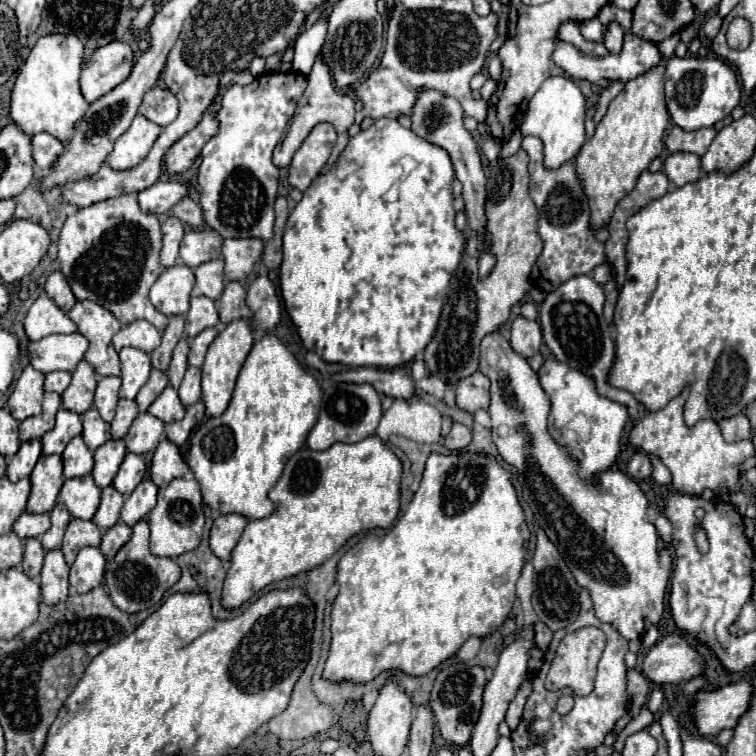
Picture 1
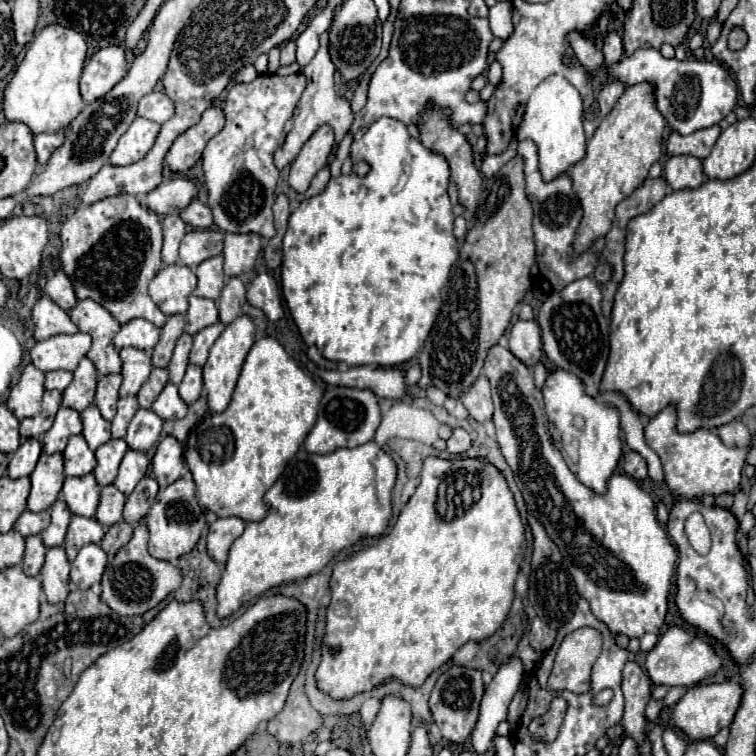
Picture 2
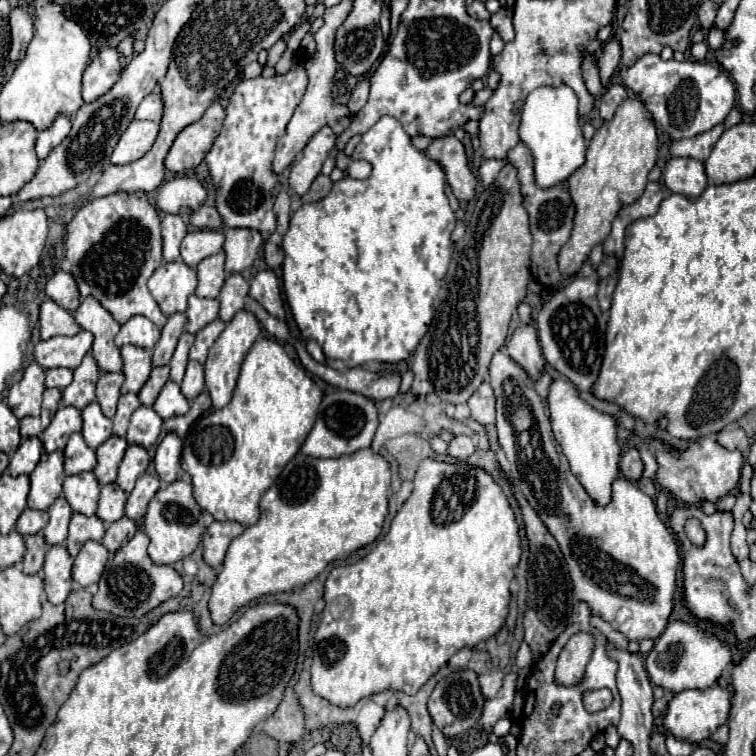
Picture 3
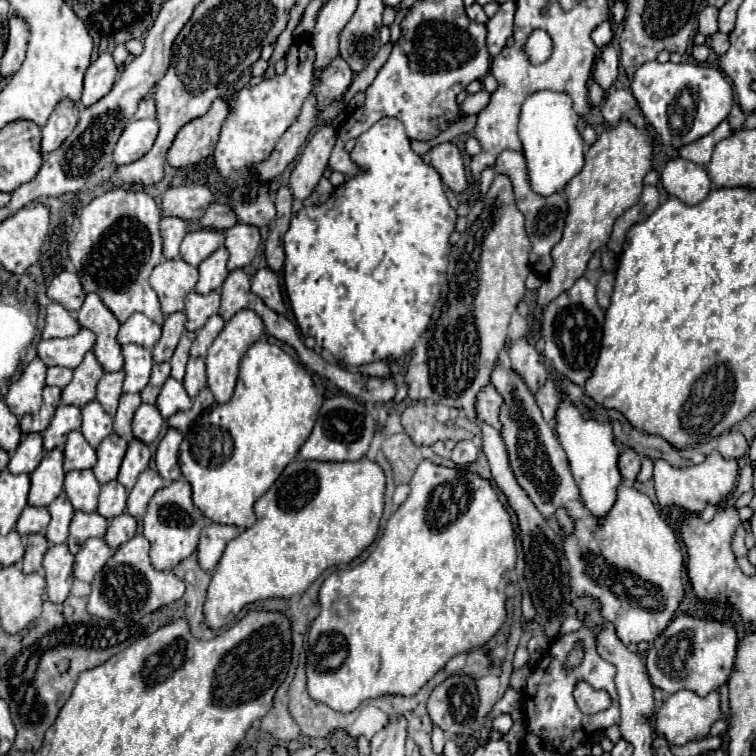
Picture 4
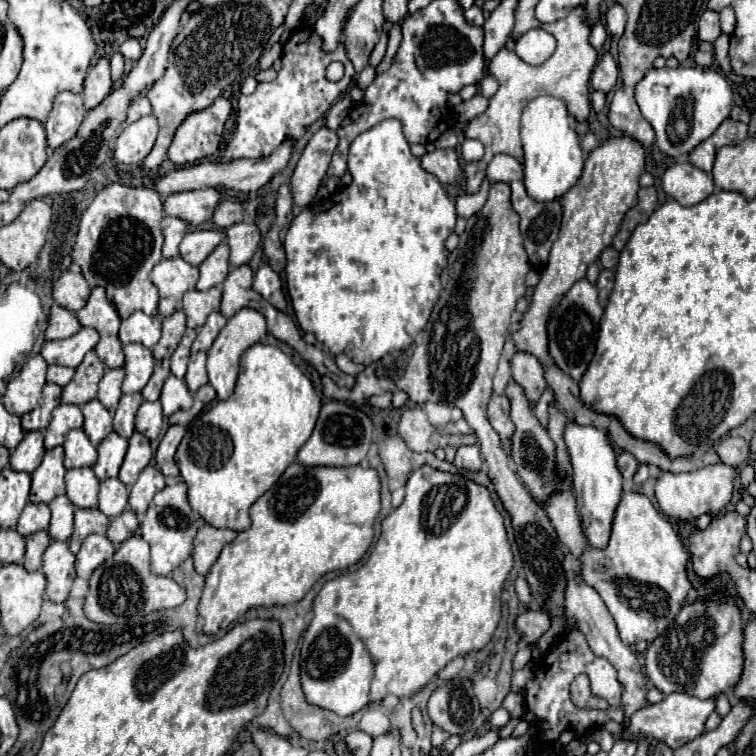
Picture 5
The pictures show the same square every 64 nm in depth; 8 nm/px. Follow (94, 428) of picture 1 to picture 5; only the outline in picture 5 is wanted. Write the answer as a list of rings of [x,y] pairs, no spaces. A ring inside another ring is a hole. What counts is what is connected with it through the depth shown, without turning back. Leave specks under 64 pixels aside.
[[[98,400],[86,402],[82,406],[82,414],[84,414],[82,430],[86,432],[88,440],[94,446],[98,446],[112,432],[112,416],[110,416],[110,412]]]

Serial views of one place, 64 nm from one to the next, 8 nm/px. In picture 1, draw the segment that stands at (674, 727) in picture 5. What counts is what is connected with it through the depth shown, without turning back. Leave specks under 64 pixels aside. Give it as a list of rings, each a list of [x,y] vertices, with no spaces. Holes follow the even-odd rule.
[[[748,680],[732,682],[714,692],[698,692],[692,716],[702,736],[716,736],[724,728],[734,728],[752,702],[754,684]]]

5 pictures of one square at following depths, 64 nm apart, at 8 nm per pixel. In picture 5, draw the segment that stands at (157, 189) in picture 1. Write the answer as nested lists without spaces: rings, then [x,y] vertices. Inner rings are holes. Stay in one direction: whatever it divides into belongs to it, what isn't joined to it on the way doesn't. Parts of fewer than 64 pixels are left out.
[[[214,188],[174,192],[164,200],[164,212],[188,224],[202,224],[212,218],[214,208],[220,204],[220,194]]]

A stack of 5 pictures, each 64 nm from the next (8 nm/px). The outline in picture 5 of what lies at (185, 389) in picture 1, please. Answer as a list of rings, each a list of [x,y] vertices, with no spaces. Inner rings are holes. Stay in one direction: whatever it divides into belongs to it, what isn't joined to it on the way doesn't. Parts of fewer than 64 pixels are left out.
[[[196,352],[190,356],[190,362],[188,362],[188,372],[184,376],[186,384],[188,384],[188,390],[194,394],[200,386],[204,386],[208,382],[208,376],[206,376],[206,352]]]

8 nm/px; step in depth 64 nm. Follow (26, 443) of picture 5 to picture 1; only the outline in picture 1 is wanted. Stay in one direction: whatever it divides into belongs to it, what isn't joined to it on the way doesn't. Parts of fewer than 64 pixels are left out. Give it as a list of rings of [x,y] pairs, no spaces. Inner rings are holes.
[[[28,440],[20,444],[20,450],[12,456],[8,468],[6,468],[6,476],[12,482],[18,482],[20,478],[26,478],[32,474],[38,458],[40,458],[40,450],[42,444],[40,440]]]

